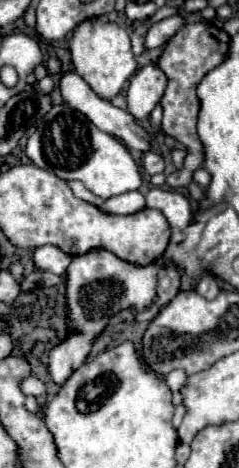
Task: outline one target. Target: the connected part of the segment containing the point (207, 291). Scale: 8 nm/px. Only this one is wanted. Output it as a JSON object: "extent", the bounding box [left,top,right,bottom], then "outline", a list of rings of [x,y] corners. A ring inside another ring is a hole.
{"extent":[197,274,219,300],"outline":[[[205,274],[205,276],[199,280],[199,284],[197,284],[197,292],[199,292],[203,298],[207,298],[207,300],[217,298],[217,294],[219,294],[219,284],[217,284],[217,280],[215,280],[211,274]]]}

